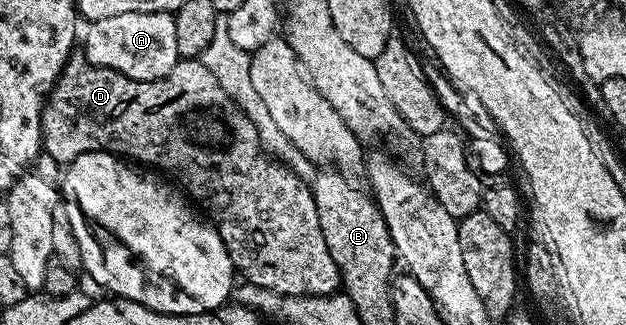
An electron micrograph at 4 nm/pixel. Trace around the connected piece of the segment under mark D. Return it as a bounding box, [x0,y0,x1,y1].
[42,54,340,297]

